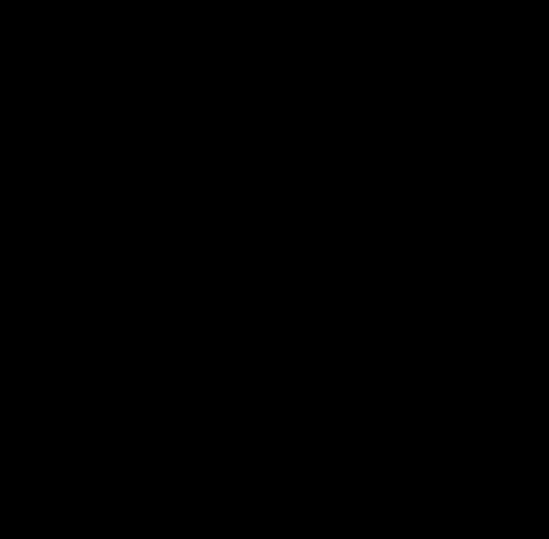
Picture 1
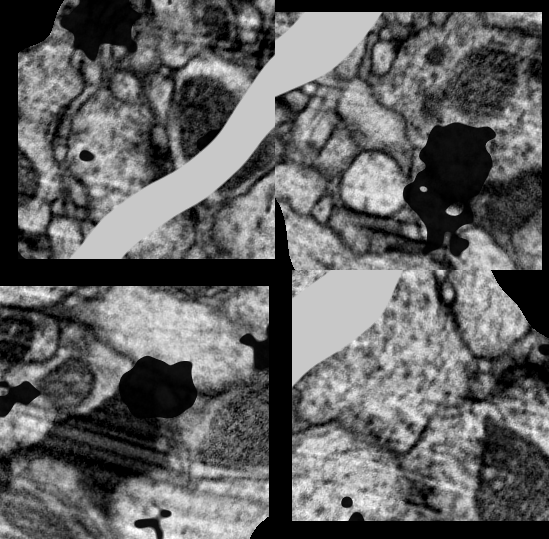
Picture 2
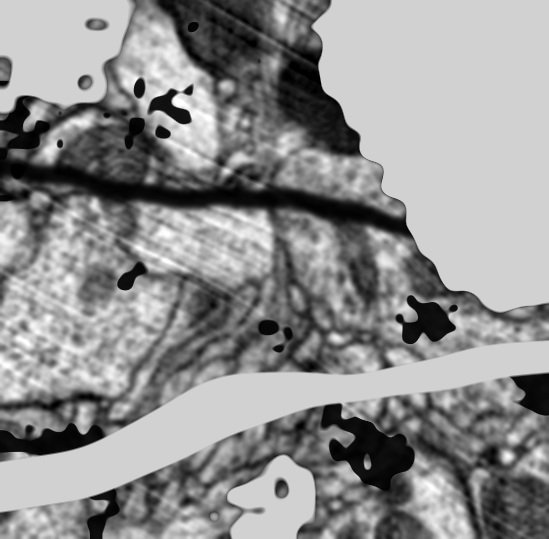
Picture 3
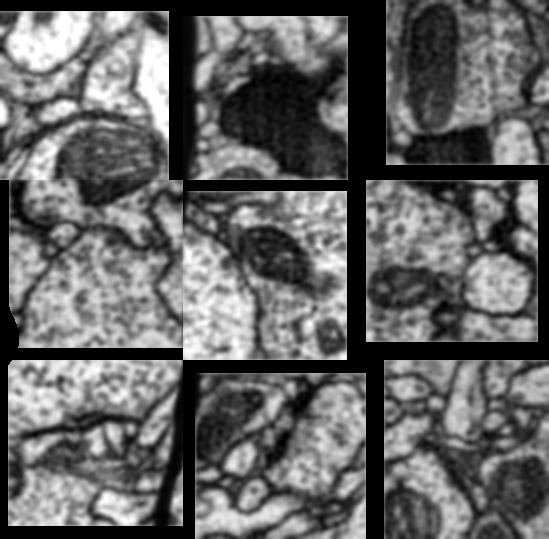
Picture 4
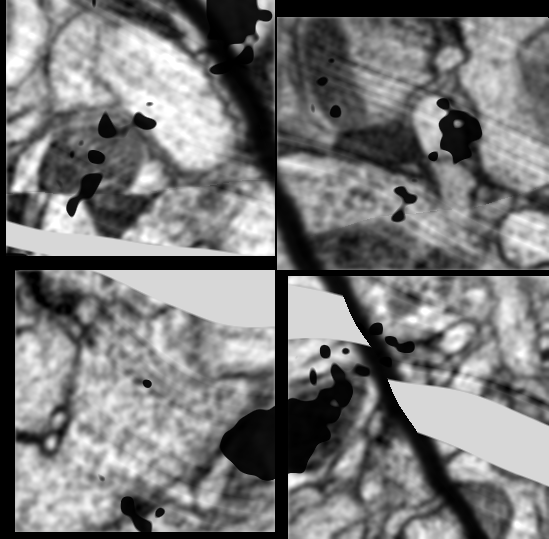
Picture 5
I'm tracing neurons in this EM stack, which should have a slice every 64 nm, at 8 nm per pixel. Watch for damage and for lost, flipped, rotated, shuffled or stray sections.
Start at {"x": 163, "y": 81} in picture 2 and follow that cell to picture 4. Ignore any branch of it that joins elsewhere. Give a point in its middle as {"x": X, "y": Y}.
{"x": 239, "y": 463}

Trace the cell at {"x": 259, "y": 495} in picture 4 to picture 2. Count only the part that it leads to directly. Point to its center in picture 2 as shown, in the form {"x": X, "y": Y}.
{"x": 123, "y": 85}

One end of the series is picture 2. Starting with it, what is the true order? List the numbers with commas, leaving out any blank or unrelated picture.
2, 5, 4, 3

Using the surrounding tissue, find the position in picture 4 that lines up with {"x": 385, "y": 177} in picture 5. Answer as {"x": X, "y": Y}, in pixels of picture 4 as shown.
{"x": 410, "y": 197}

